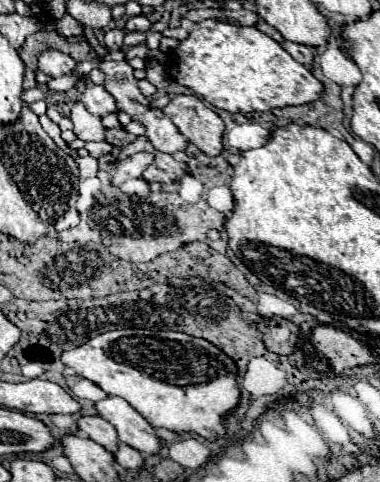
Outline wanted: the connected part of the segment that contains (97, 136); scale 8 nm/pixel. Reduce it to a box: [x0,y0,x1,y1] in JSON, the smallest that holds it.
[71,101,105,141]

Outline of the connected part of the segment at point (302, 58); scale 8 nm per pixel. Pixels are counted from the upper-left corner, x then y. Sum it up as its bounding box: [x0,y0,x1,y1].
[281,41,313,67]

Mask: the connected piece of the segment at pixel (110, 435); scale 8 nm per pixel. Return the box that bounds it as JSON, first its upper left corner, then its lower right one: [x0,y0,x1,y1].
[77,415,117,451]

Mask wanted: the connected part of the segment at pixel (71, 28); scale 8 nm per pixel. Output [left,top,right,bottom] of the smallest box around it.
[56,14,83,37]

